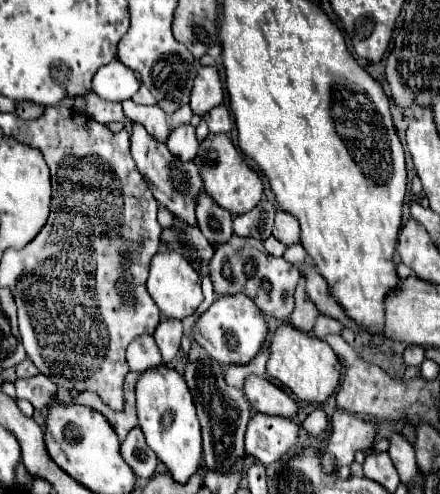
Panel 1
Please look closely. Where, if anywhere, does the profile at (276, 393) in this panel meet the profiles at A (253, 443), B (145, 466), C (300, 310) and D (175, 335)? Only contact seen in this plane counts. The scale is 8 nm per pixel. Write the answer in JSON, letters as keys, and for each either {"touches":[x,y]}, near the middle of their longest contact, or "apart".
{"A":{"touches":[273,415]},"B":"apart","C":"apart","D":"apart"}

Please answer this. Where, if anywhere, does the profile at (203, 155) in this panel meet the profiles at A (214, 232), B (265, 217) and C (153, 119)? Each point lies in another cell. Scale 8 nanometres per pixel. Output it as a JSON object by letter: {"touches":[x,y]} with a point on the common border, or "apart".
{"A":{"touches":[218,204]},"B":{"touches":[248,210]},"C":"apart"}

